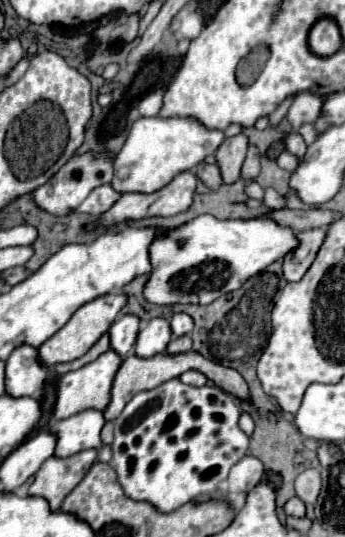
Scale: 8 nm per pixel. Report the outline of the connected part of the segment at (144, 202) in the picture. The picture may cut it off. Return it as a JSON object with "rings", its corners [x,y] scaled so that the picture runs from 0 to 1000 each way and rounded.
{"rings":[[[525,320],[484,346],[443,361],[357,361],[351,372],[310,391],[287,417],[351,417],[362,410],[409,410],[420,402],[501,402],[536,395],[559,376],[571,328],[559,320]]]}

